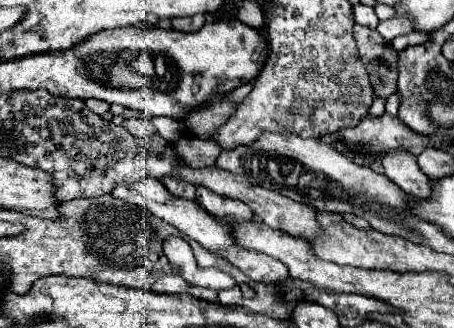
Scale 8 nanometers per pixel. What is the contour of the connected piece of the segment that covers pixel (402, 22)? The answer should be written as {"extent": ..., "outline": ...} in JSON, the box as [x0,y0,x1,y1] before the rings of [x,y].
{"extent":[376,16,414,43],"outline":[[[403,16],[380,21],[376,30],[387,43],[390,43],[397,36],[411,33],[414,28],[410,20]]]}

